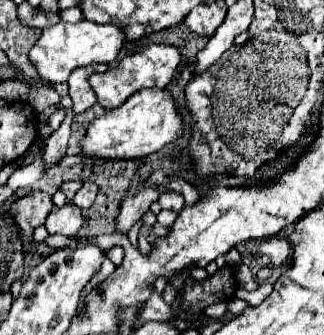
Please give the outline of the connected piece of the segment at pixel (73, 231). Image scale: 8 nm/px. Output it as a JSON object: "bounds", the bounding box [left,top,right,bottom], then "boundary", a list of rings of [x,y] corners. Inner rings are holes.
{"bounds":[46,204,84,236],"boundary":[[[72,204],[54,208],[46,220],[46,228],[50,234],[76,236],[82,226],[84,226],[84,214],[78,206],[72,206]]]}

